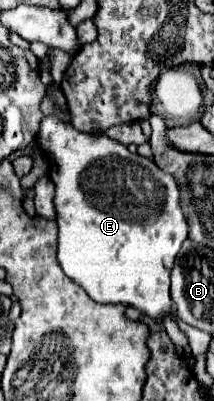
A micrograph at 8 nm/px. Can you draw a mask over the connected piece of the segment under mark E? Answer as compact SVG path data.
M53 82L47 86L47 96L53 100L53 106L57 110L57 114L49 114L43 118L41 122L41 130L39 130L39 136L37 136L37 142L39 146L43 148L51 168L49 168L49 176L55 184L55 212L57 212L57 224L59 224L59 242L57 242L57 260L59 260L59 266L61 270L73 280L77 282L79 286L83 286L83 290L95 300L95 302L113 302L113 304L127 304L127 306L133 306L133 308L139 308L143 310L147 316L153 316L153 318L161 318L165 312L169 312L171 308L171 296L169 296L169 274L171 274L171 268L173 268L173 262L175 262L175 256L183 244L183 240L187 238L187 222L185 222L185 216L183 216L183 210L179 206L179 188L173 180L173 176L165 174L161 168L155 166L153 160L149 158L143 158L139 154L131 154L127 150L127 146L107 138L105 134L85 134L85 132L77 132L71 122L65 122L61 118L61 114L67 112L67 102L65 102L65 96L61 92L59 86L55 86Z

